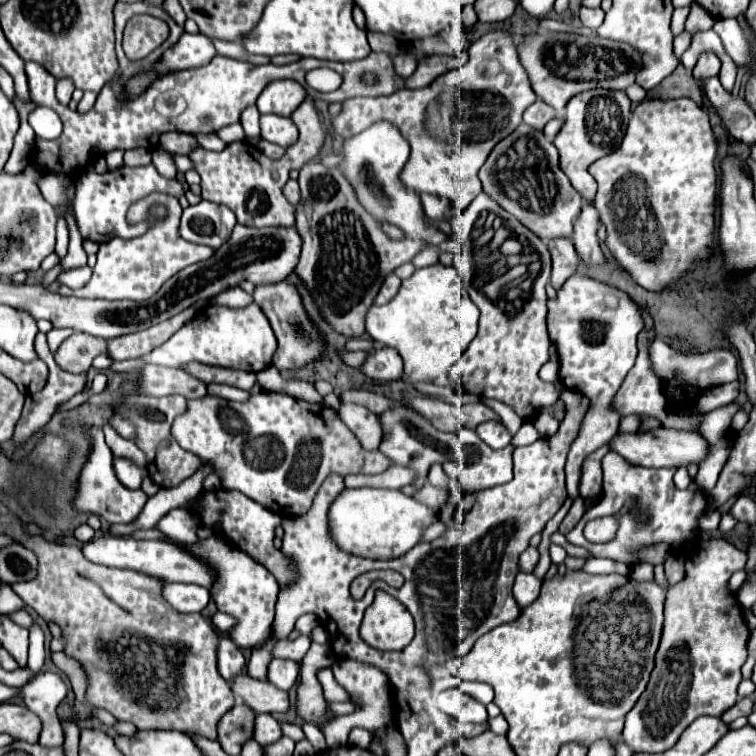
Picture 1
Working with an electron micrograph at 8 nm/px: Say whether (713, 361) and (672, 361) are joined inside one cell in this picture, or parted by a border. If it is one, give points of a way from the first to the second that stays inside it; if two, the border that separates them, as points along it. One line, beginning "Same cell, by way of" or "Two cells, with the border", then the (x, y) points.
Same cell, by way of (693, 365)

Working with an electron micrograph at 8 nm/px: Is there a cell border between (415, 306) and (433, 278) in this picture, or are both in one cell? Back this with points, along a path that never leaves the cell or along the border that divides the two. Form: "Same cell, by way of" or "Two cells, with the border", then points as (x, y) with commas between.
Same cell, by way of (428, 293)

